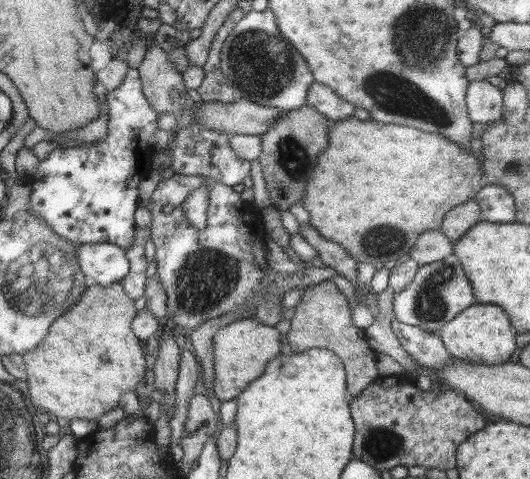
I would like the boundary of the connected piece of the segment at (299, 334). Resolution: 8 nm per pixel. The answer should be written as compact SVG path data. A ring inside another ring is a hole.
M326 280L318 285L304 288L304 294L295 306L290 320L290 329L283 340L290 345L290 351L296 355L308 348L327 349L342 362L345 370L345 390L347 395L355 397L370 382L380 377L375 366L376 353L369 347L364 330L356 328L351 320L351 311L345 298L332 281Z

